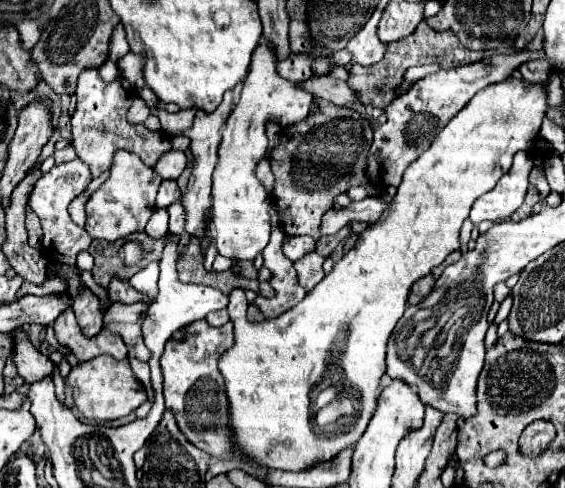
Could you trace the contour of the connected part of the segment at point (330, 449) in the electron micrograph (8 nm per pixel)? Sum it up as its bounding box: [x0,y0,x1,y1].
[219,77,547,471]

